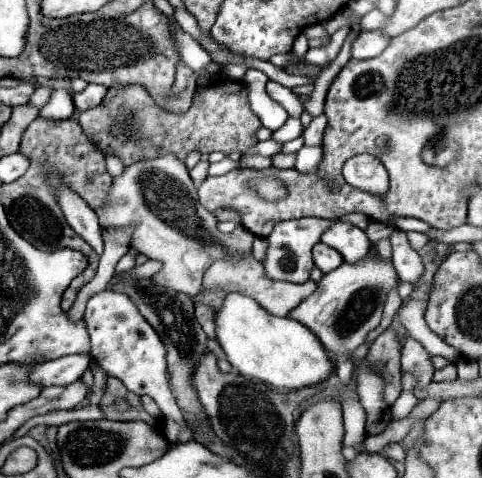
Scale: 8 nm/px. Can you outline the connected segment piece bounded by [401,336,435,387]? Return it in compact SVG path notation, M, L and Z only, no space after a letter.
M410 336L407 337L401 351L401 369L403 371L413 371L417 375L417 379L419 379L417 387L425 387L431 381L433 371L435 371L427 351Z

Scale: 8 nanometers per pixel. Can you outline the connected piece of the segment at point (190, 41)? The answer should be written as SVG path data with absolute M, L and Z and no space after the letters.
M177 25L177 31L173 31L173 33L177 33L177 47L179 47L179 55L181 55L181 61L183 63L187 63L193 71L203 71L209 63L211 63L211 57L209 57L209 53L205 53L201 47L199 47L199 43L195 43L195 39L191 37L191 35L187 35L179 25Z

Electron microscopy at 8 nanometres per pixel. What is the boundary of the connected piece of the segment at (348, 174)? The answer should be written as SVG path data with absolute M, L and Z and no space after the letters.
M355 155L343 165L343 177L349 185L367 193L385 193L389 175L383 163L371 155Z

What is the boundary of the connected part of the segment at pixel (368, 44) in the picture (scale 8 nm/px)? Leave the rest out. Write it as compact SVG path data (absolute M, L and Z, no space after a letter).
M361 31L353 43L351 59L371 59L377 57L389 43L389 37L383 37L379 31Z

